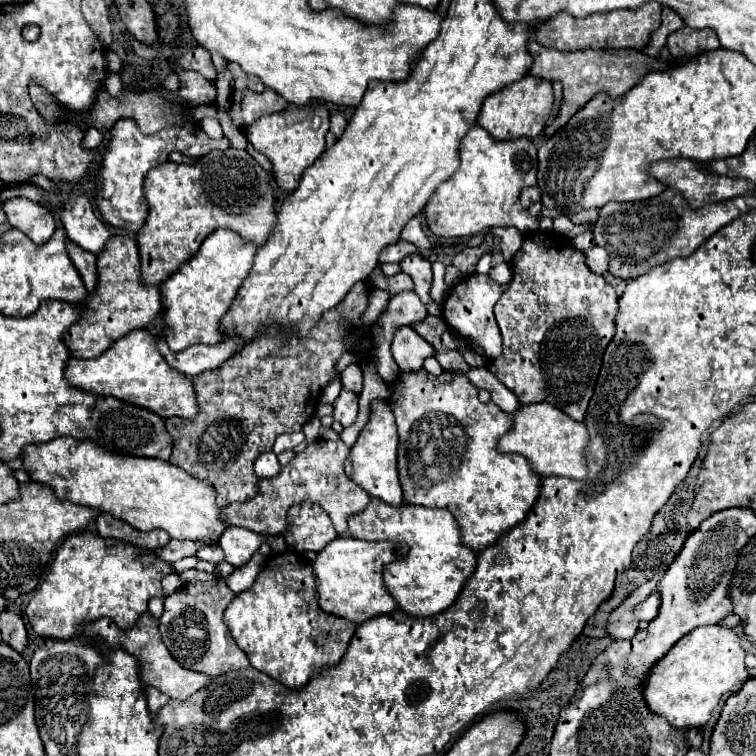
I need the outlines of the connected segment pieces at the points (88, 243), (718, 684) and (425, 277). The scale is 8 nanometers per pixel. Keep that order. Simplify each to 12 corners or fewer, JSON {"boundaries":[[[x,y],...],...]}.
{"boundaries":[[[86,194],[62,208],[68,238],[100,254],[110,238]],[[720,624],[680,638],[646,682],[674,728],[702,728],[754,678]],[[406,256],[400,268],[414,282],[414,290],[440,316],[440,304],[430,298],[432,266],[422,256]]]}

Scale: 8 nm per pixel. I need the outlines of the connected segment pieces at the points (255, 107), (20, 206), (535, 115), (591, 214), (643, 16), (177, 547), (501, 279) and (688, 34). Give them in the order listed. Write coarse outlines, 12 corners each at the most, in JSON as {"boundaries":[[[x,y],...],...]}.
{"boundaries":[[[274,90],[232,92],[230,118],[240,130],[288,102]],[[28,198],[6,200],[8,222],[32,242],[46,244],[54,216]],[[528,74],[488,96],[478,124],[496,140],[536,138],[552,84]],[[598,210],[571,212],[568,217],[574,224],[596,222]],[[658,2],[574,18],[560,12],[534,38],[562,52],[642,52],[662,24]],[[170,540],[154,550],[166,562],[196,554],[206,542]],[[508,263],[491,268],[489,276],[499,284],[507,284],[513,274]],[[684,28],[668,36],[674,58],[720,48],[710,28]]]}

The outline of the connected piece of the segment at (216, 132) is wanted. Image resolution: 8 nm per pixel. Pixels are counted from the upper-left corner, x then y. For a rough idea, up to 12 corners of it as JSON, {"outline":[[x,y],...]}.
{"outline":[[202,118],[200,128],[210,138],[222,138],[216,118]]}

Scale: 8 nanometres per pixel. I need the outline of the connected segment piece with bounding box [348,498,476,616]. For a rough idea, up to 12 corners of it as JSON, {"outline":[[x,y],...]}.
{"outline":[[372,498],[360,540],[408,544],[384,566],[400,610],[448,610],[476,570],[452,512]]}

